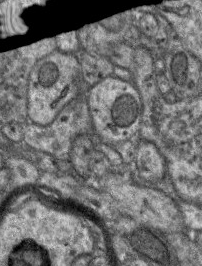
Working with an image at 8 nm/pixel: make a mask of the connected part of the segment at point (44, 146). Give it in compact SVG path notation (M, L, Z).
M86 95L67 104L48 126L23 125L23 144L57 159L69 160L74 139L94 132Z

